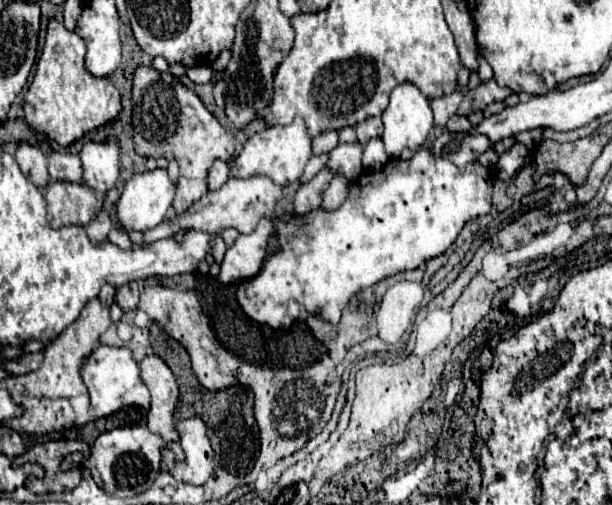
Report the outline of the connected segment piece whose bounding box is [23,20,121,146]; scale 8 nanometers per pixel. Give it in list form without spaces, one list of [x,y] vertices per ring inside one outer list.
[[[51,20],[33,82],[23,98],[27,124],[61,146],[71,146],[85,134],[121,118],[119,90],[107,78],[89,74],[85,68],[85,52],[85,42],[75,32],[69,32],[61,22]]]

